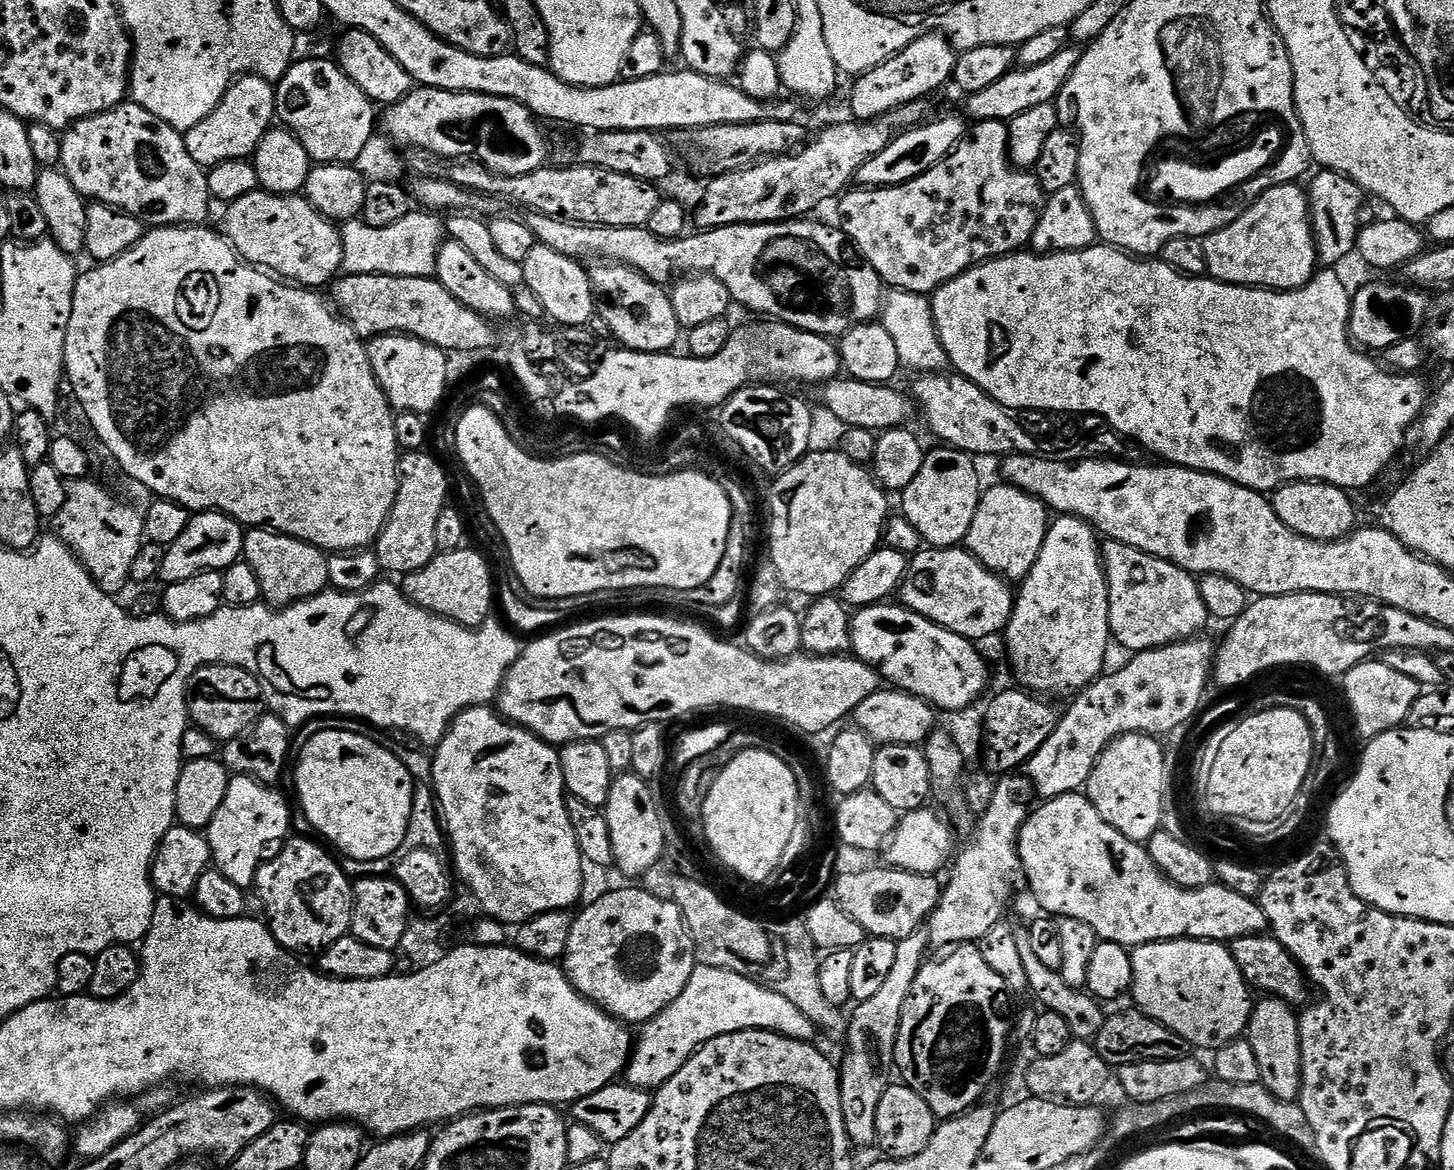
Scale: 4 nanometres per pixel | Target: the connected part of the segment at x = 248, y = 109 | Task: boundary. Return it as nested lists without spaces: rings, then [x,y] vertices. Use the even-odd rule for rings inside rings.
[[[242,76],[228,85],[228,93],[213,112],[198,126],[183,133],[190,158],[202,169],[210,169],[222,162],[247,160],[256,155],[256,147],[273,127],[276,120],[276,89],[273,81],[260,76]]]

